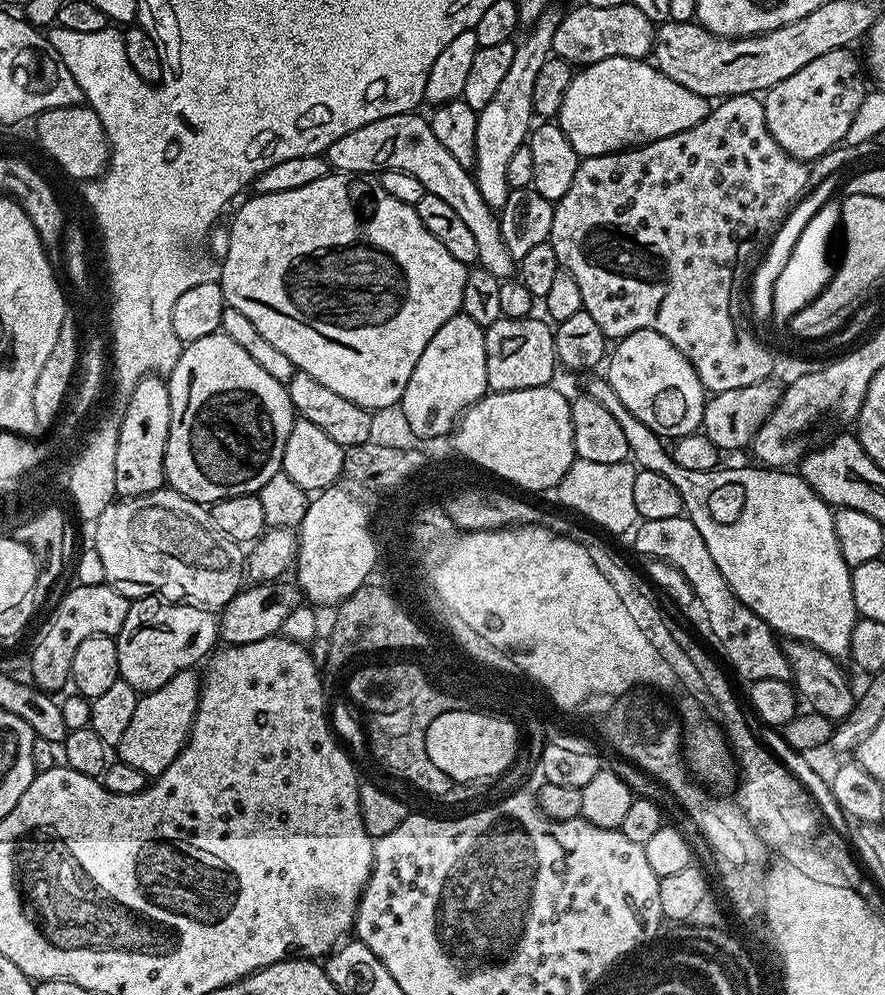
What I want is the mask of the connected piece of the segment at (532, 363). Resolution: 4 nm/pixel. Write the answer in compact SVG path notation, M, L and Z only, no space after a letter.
M501 316L492 325L484 328L486 342L486 378L488 392L509 392L543 388L553 383L552 375L558 369L556 337L554 328L547 319L506 318Z

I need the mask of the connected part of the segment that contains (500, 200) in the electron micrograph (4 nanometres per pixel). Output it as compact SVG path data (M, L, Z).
M532 32L524 41L519 41L514 50L514 62L510 62L510 70L502 77L498 91L490 103L478 113L476 121L476 167L474 175L480 191L481 201L495 210L500 210L507 202L509 186L506 182L506 170L514 150L525 147L534 124L534 81L538 79L538 70L542 70L542 62L552 56L552 33Z

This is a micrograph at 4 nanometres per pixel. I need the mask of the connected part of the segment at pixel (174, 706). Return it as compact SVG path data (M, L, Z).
M192 670L182 671L161 688L137 699L134 718L130 718L130 726L126 726L126 734L122 734L122 742L118 745L118 759L134 766L134 770L142 770L145 777L162 775L188 742L200 701L201 681L194 673Z

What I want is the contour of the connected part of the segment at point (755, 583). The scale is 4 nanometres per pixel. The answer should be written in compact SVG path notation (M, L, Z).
M717 466L711 472L699 473L700 496L684 496L684 512L689 520L698 526L698 534L702 534L702 542L706 542L706 550L710 550L710 558L714 558L714 566L722 570L722 578L730 586L730 590L753 612L758 618L772 627L772 631L789 640L801 640L826 654L837 658L844 658L852 651L852 636L858 631L858 613L854 606L854 590L852 589L852 569L842 558L842 550L838 546L838 538L834 534L833 509L810 486L809 481L802 475L795 476L795 471L779 468L724 468Z

